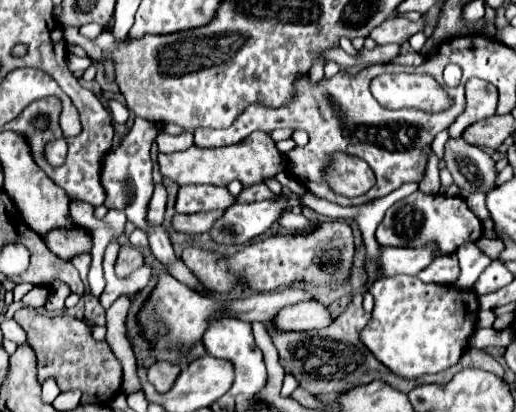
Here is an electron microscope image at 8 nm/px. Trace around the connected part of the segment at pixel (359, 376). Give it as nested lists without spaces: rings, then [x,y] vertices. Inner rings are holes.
[[[359,292],[327,328],[309,332],[275,332],[267,324],[267,332],[273,338],[285,372],[291,372],[301,388],[307,388],[311,394],[333,394],[369,384],[371,380],[389,382],[389,368],[375,360],[359,340],[359,332],[365,328],[369,318],[371,314],[363,310],[363,292]]]

